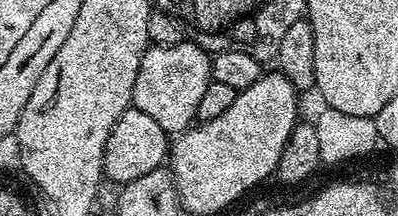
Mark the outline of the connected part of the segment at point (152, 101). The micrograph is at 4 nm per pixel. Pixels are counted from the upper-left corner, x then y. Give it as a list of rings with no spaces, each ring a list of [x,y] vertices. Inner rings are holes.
[[[191,41],[174,43],[172,45],[152,45],[144,52],[142,61],[138,65],[138,77],[134,77],[132,90],[132,106],[138,108],[146,117],[151,117],[157,125],[169,133],[187,131],[197,122],[196,114],[202,96],[206,93],[206,85],[212,83],[212,60],[209,52]]]

